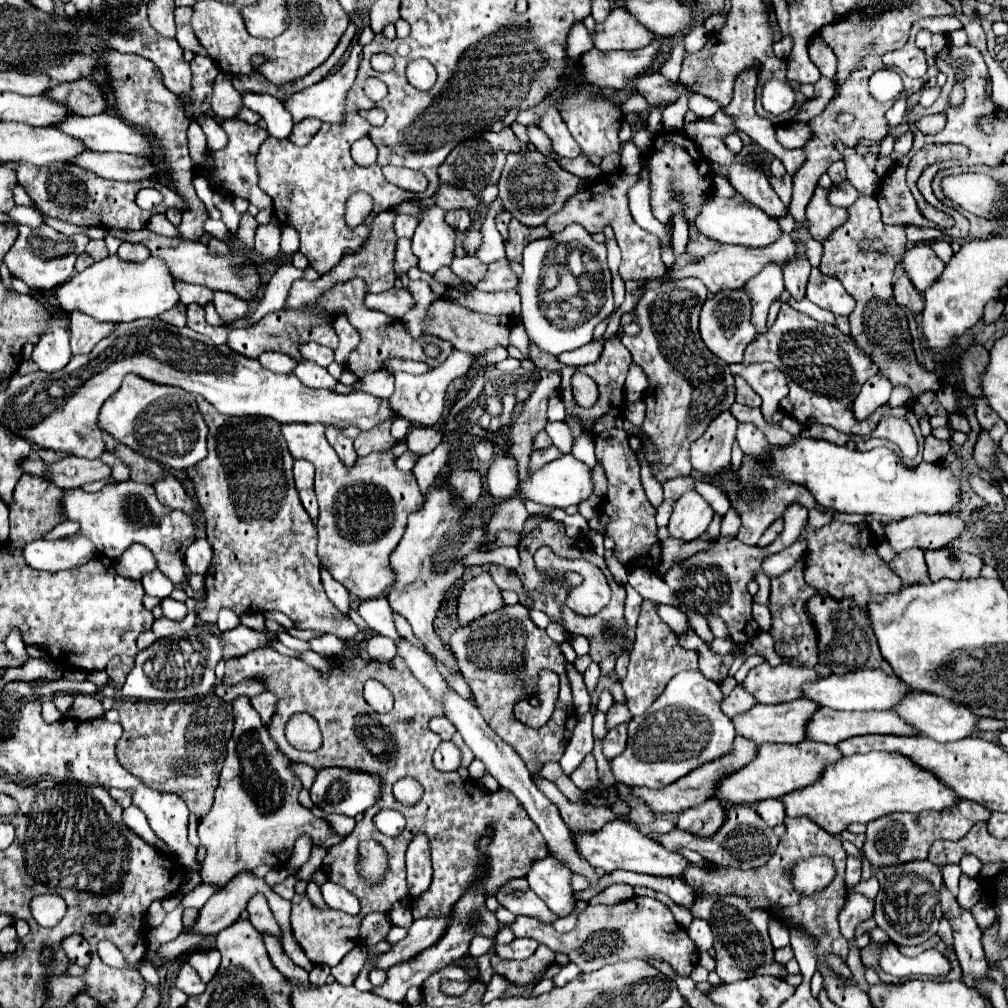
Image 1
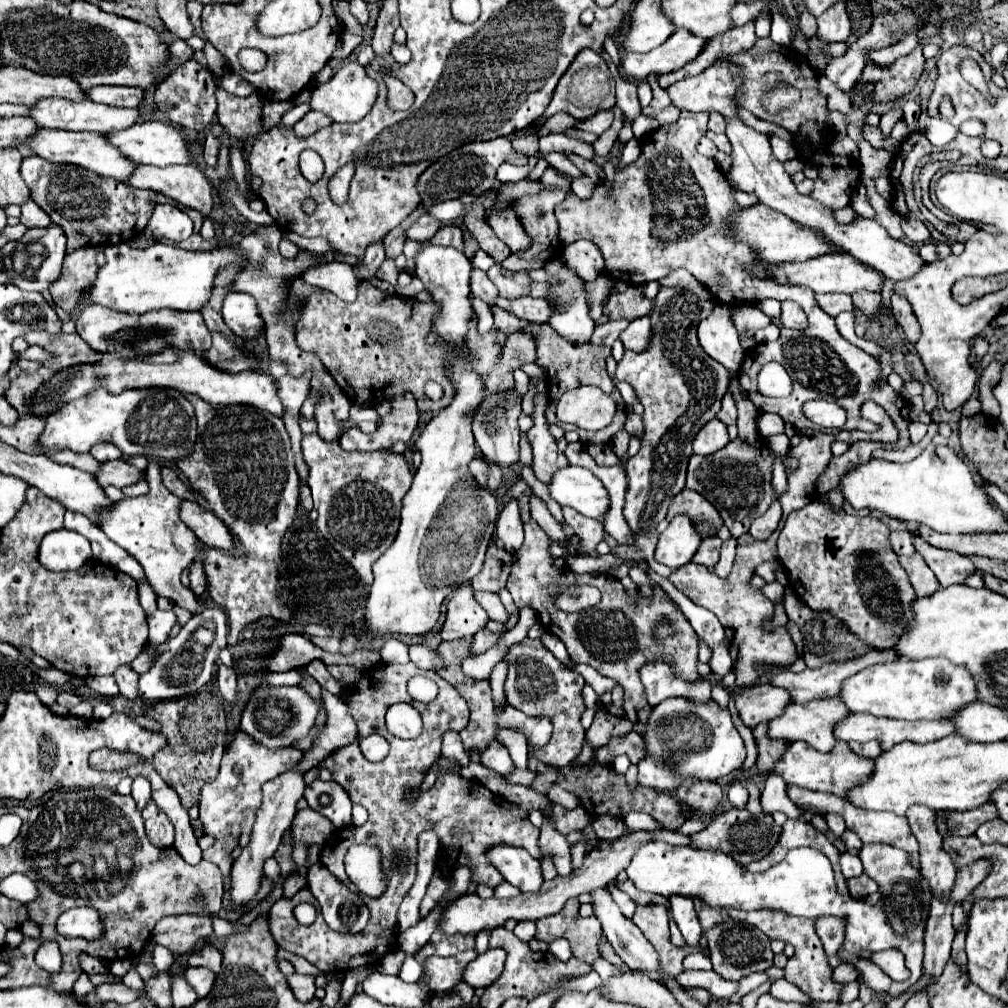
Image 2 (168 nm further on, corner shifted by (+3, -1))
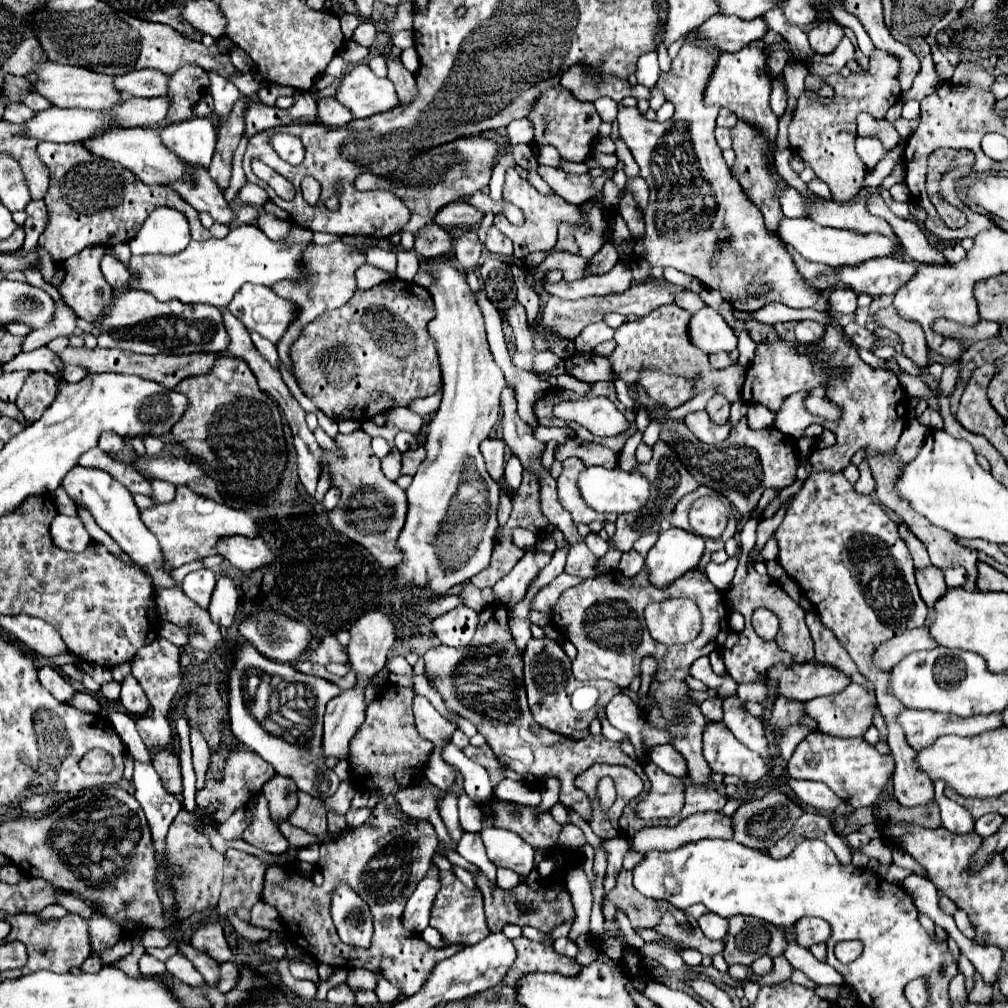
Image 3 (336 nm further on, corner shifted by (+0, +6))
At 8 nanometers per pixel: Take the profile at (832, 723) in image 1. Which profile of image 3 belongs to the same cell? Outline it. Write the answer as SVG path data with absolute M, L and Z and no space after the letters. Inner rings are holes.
M902 711L896 717L896 723L904 729L906 741L912 749L932 745L940 735L960 735L972 737L980 731L998 729L1000 715L974 715L974 717L958 717L958 715L938 715L934 711Z

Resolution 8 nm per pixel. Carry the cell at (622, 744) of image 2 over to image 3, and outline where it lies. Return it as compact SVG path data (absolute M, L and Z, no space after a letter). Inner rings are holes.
M654 745L648 753L650 761L674 777L684 777L684 759L670 745Z

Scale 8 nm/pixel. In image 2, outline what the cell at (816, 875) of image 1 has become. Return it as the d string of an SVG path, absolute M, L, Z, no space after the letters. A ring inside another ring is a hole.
M647 842L637 848L631 864L629 864L629 880L641 890L649 894L661 894L665 898L671 896L687 896L701 898L713 908L739 908L739 910L781 910L789 916L805 916L809 920L817 920L819 916L835 916L845 918L845 940L841 950L837 952L841 964L851 964L859 972L857 980L871 988L877 994L889 994L893 998L907 992L909 986L917 982L917 972L921 972L923 964L923 942L907 940L905 936L897 936L895 930L887 922L885 906L881 902L869 904L865 900L857 900L849 894L839 894L833 878L833 868L827 856L817 848L793 848L785 856L783 862L771 866L763 874L749 872L743 864L729 858L729 854L721 850L699 850L691 846L671 846L665 842ZM897 948L905 956L905 966L911 976L905 982L893 982L875 962L859 960L857 952L869 950L889 950Z

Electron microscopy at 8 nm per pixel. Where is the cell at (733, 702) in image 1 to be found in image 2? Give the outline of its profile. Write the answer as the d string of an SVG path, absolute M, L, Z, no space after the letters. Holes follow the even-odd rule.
M755 684L743 688L735 696L735 704L743 722L753 728L761 722L769 722L769 718L777 718L777 714L781 714L785 706L793 704L793 700L789 698L789 692L779 686Z

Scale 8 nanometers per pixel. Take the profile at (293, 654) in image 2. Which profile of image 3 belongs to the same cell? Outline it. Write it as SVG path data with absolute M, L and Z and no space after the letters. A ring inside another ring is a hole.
M324 637L316 649L308 649L308 661L326 665L328 661L336 661L336 663L346 663L346 653L344 647L336 641L336 637Z

